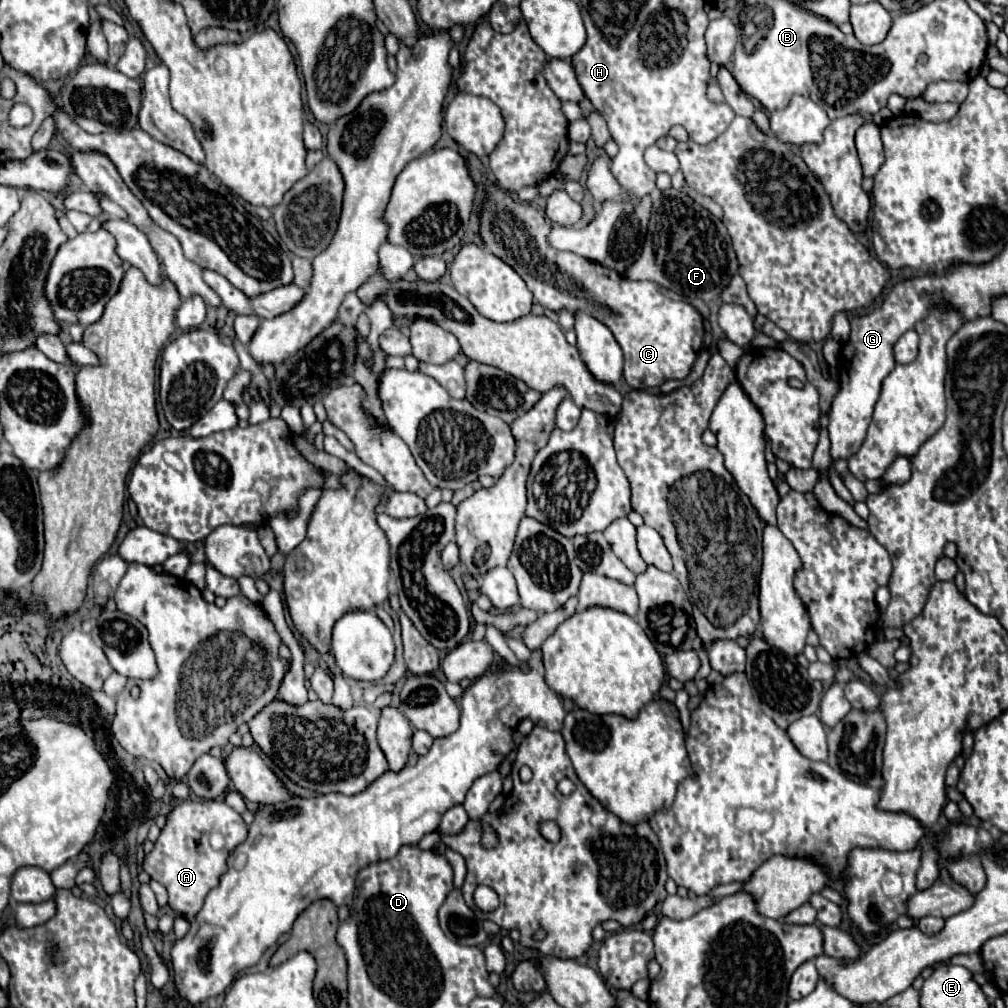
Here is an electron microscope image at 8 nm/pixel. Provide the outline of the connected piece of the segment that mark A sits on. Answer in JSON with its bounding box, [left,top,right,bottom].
[143,800,247,920]

